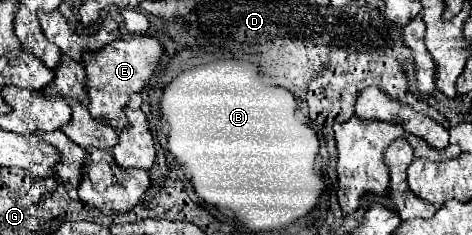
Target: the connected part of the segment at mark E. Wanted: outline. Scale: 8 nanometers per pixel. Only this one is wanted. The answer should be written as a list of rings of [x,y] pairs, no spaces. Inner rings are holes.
[[[124,37],[106,45],[98,53],[84,53],[84,67],[88,77],[88,111],[90,115],[114,129],[128,127],[124,109],[130,101],[130,93],[140,93],[146,81],[160,69],[160,57],[164,45],[154,37]]]

